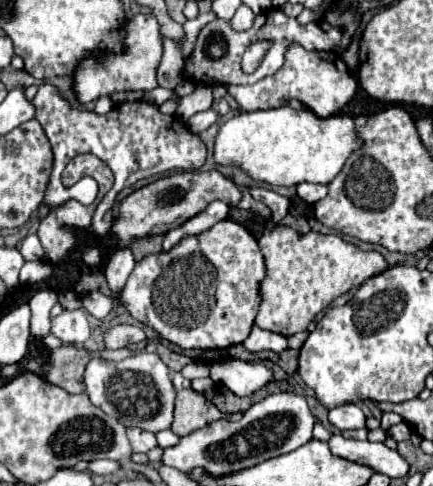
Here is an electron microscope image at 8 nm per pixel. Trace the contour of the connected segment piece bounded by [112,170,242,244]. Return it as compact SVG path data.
M218 170L212 172L178 172L172 176L164 176L130 196L126 196L120 204L120 218L114 220L114 236L120 240L118 244L130 244L136 236L146 234L166 234L170 228L176 228L190 216L196 216L210 204L212 200L224 200L226 204L236 204L242 198L238 186L228 180Z

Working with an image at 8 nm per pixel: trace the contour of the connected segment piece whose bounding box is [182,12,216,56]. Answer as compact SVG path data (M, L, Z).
M198 12L198 16L196 18L192 18L192 20L186 20L184 24L182 24L182 28L184 28L184 32L186 32L186 52L184 52L184 56L188 56L190 52L192 52L192 46L194 46L194 38L196 38L196 34L198 34L198 30L206 24L206 22L210 22L210 20L214 20L216 16L212 14L212 12Z

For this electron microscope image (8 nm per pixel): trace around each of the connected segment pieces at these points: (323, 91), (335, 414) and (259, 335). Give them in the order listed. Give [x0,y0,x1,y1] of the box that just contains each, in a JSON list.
[[228,42,357,118],[328,404,366,430],[242,326,288,352]]

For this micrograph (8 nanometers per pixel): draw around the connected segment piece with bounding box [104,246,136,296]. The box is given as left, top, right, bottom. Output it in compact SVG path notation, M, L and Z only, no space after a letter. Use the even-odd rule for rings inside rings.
M130 246L126 248L118 248L112 258L108 260L106 264L106 278L108 278L108 284L112 288L112 292L118 296L120 290L124 288L126 284L126 278L130 276L130 272L134 270L134 264L136 264L136 258L134 258L134 252Z

